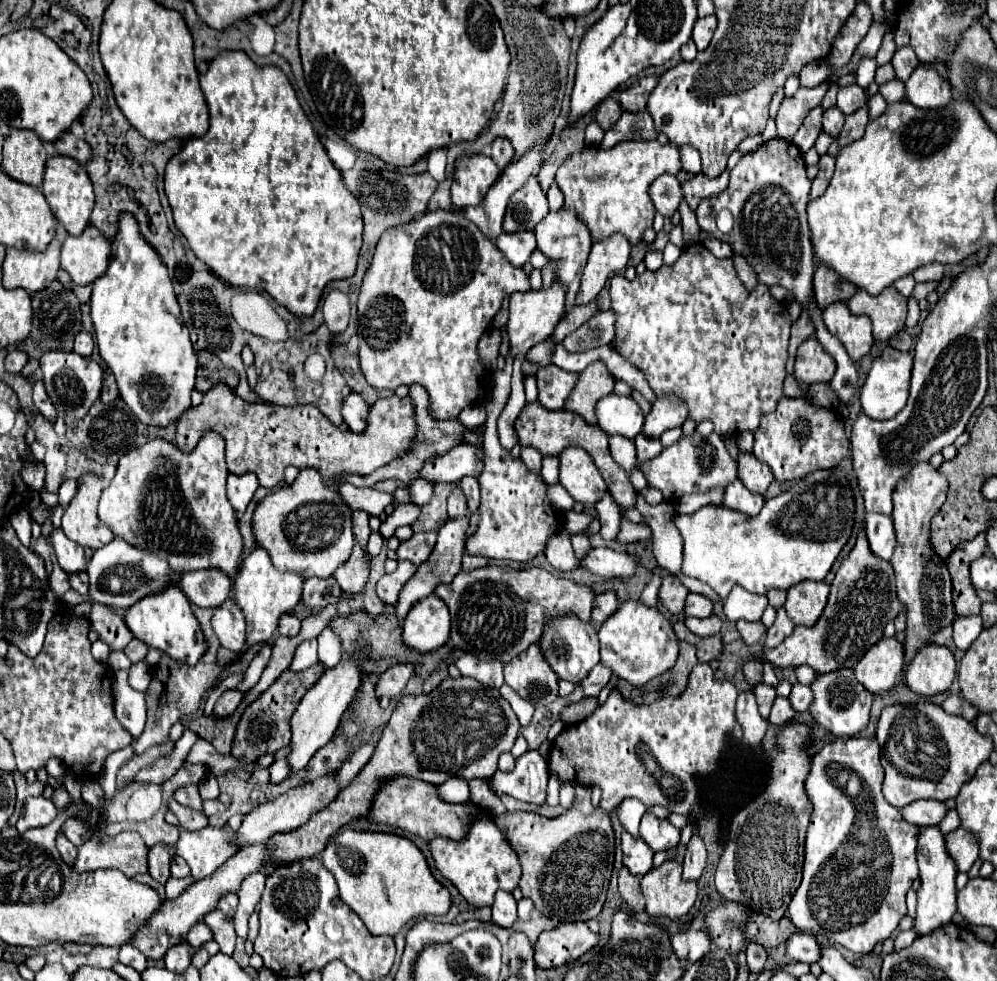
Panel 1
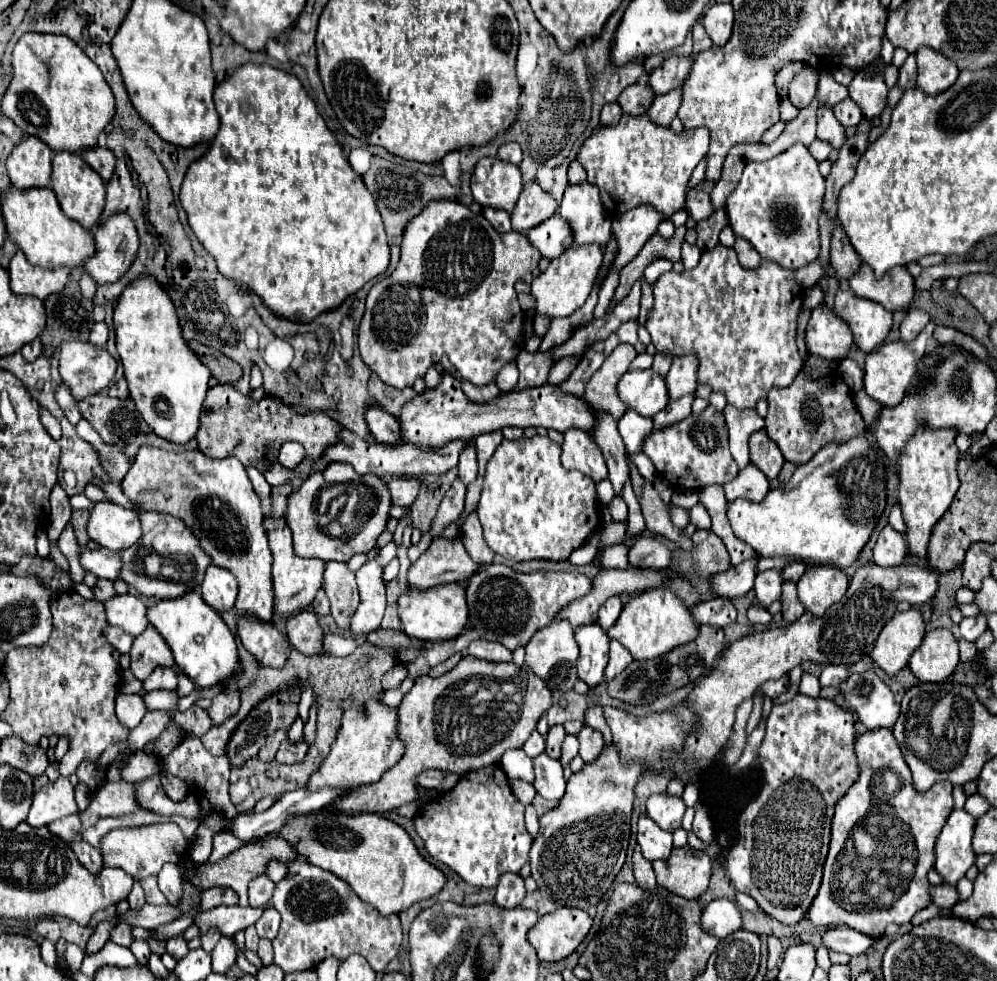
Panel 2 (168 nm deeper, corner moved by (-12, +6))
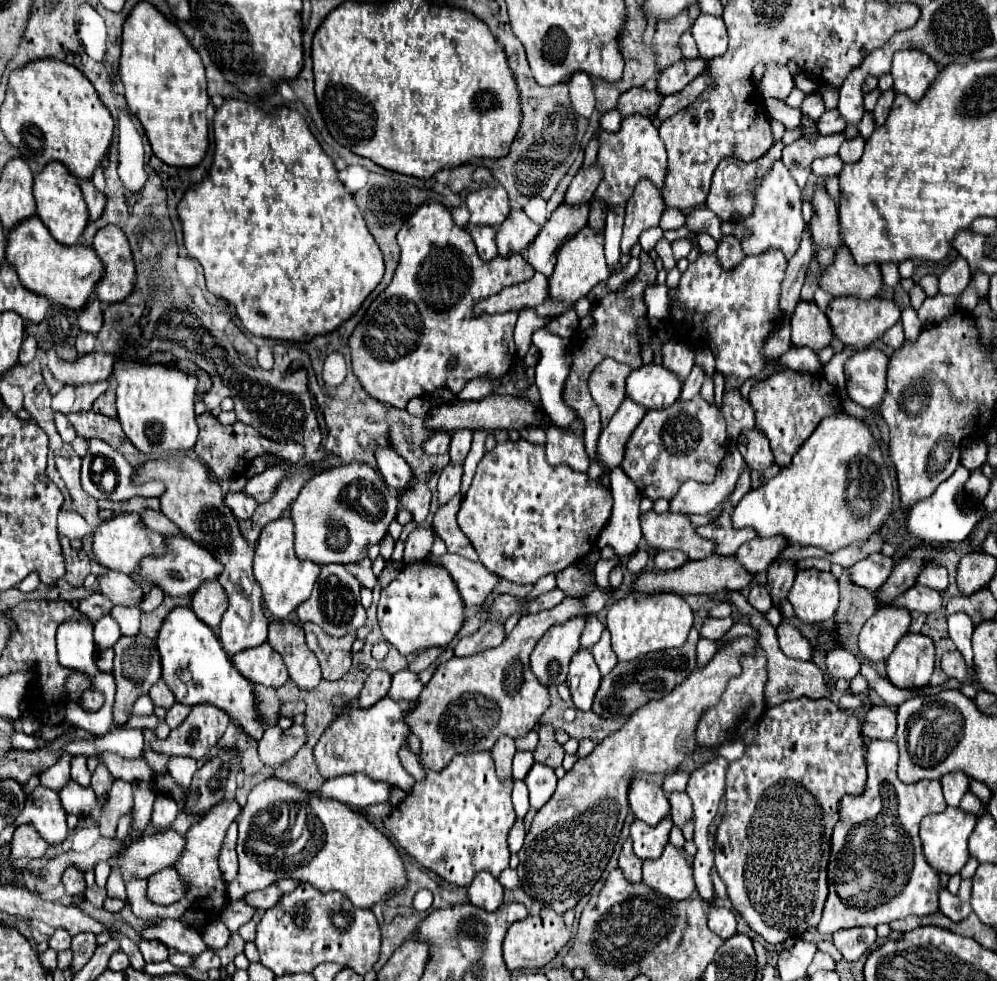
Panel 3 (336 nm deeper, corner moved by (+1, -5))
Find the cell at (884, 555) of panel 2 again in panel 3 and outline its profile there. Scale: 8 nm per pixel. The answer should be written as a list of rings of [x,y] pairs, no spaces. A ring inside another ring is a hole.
[[[872,553],[866,559],[854,563],[850,567],[850,575],[856,585],[876,591],[890,577],[892,567],[894,567],[892,559],[886,559],[882,553]]]

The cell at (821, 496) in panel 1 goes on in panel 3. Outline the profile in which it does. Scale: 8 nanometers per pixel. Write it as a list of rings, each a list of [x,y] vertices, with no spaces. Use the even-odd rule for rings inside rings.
[[[846,413],[832,415],[816,427],[814,435],[802,445],[794,455],[792,465],[780,469],[780,473],[768,479],[758,489],[748,491],[736,509],[732,511],[732,527],[756,529],[758,537],[784,537],[788,545],[814,545],[828,553],[844,549],[852,543],[864,543],[872,533],[888,521],[892,513],[892,465],[882,457],[878,441],[872,437],[870,429],[856,417]],[[854,481],[854,499],[850,499],[848,483]]]

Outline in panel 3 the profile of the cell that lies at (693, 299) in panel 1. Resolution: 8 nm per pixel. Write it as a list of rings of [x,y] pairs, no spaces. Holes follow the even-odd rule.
[[[768,251],[766,255],[746,257],[738,267],[734,267],[734,271],[722,271],[716,255],[700,253],[700,257],[694,263],[690,263],[686,273],[682,275],[678,287],[668,291],[670,311],[674,303],[680,305],[684,311],[682,321],[676,321],[674,317],[666,319],[672,337],[690,345],[708,347],[716,357],[716,371],[724,375],[726,391],[740,389],[750,377],[756,377],[762,371],[772,369],[776,365],[776,359],[768,359],[764,355],[764,343],[778,329],[784,317],[780,309],[780,287],[784,281],[784,273],[786,273],[786,259],[782,259],[782,251]]]

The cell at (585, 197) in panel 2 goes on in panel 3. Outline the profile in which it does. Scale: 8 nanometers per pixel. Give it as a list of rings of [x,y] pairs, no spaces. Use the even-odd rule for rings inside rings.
[[[594,165],[588,169],[580,169],[574,175],[562,203],[566,203],[566,205],[588,203],[596,191],[596,187],[598,187],[598,171],[594,171]]]

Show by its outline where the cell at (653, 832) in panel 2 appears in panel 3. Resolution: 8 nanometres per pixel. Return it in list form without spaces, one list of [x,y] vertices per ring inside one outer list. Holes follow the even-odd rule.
[[[670,817],[664,819],[662,825],[650,827],[642,821],[634,821],[630,827],[630,839],[634,843],[634,853],[640,859],[658,859],[668,843],[668,833],[672,829]]]

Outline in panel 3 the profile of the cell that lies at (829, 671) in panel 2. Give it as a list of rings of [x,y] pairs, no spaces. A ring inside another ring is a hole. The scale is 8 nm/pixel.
[[[836,649],[826,655],[826,673],[830,679],[854,679],[860,671],[860,659],[848,649]]]

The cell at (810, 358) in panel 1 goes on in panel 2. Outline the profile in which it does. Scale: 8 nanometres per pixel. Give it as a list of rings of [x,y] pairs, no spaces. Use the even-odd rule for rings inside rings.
[[[821,304],[811,310],[805,342],[809,354],[827,360],[841,360],[847,356],[853,344],[853,336],[847,328],[847,322],[839,320],[835,310]]]

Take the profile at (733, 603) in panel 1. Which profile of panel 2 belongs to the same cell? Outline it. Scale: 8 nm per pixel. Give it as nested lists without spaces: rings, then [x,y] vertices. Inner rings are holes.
[[[779,568],[759,572],[755,578],[755,594],[767,606],[781,598],[781,586],[783,586],[783,580],[781,580]]]

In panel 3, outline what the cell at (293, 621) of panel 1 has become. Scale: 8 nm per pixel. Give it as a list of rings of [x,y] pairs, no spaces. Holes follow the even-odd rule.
[[[274,621],[270,623],[268,641],[282,655],[288,665],[290,679],[300,689],[314,689],[322,681],[318,659],[306,647],[306,637],[300,625],[292,621]]]

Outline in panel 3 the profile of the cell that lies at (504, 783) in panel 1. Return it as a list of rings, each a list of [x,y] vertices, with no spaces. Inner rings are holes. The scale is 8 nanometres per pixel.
[[[534,763],[532,769],[526,775],[526,785],[530,791],[530,805],[538,811],[542,805],[552,797],[556,789],[556,775],[550,767],[544,767],[542,763]]]

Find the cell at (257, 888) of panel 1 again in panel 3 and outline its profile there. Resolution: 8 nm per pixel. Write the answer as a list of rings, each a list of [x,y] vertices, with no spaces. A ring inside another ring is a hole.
[[[270,885],[270,887],[266,887],[266,889],[260,889],[260,891],[252,891],[252,893],[246,893],[242,899],[244,899],[244,903],[246,905],[250,905],[250,907],[254,907],[254,909],[270,909],[274,903],[278,903],[278,899],[282,897],[282,893],[274,887],[274,885]]]

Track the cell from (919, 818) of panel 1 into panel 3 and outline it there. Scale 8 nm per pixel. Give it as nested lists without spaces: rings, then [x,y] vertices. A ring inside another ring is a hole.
[[[960,771],[942,777],[944,799],[946,799],[946,803],[948,803],[950,807],[958,807],[960,799],[962,799],[964,793],[968,791],[968,783],[970,783],[970,779],[966,779],[966,775],[962,775]]]

